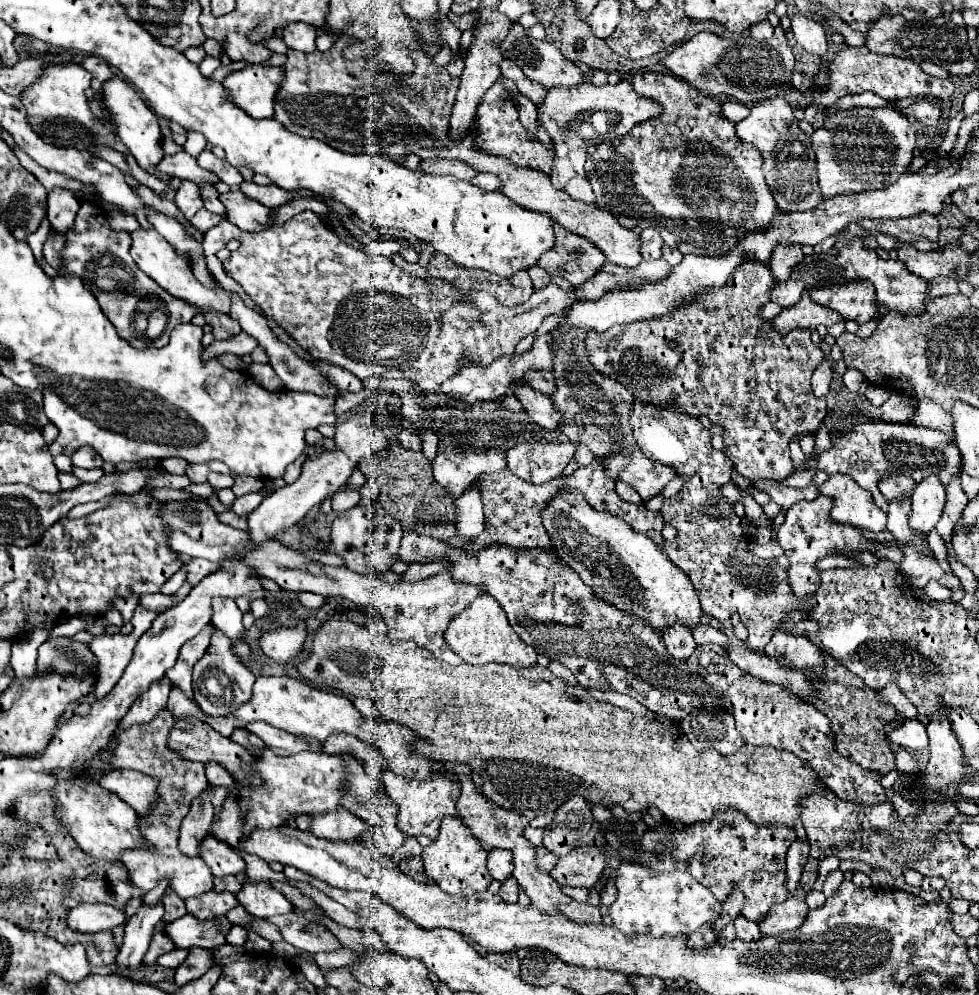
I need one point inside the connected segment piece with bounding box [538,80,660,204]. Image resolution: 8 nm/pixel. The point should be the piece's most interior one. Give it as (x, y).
(574, 117)

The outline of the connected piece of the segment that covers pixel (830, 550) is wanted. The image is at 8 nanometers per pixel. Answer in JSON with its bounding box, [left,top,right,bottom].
[776,496,878,596]

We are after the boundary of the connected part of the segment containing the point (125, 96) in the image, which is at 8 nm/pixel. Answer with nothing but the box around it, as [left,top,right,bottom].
[104,76,170,182]

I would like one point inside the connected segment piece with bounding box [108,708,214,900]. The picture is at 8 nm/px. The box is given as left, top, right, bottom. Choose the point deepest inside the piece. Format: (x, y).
(142, 747)

